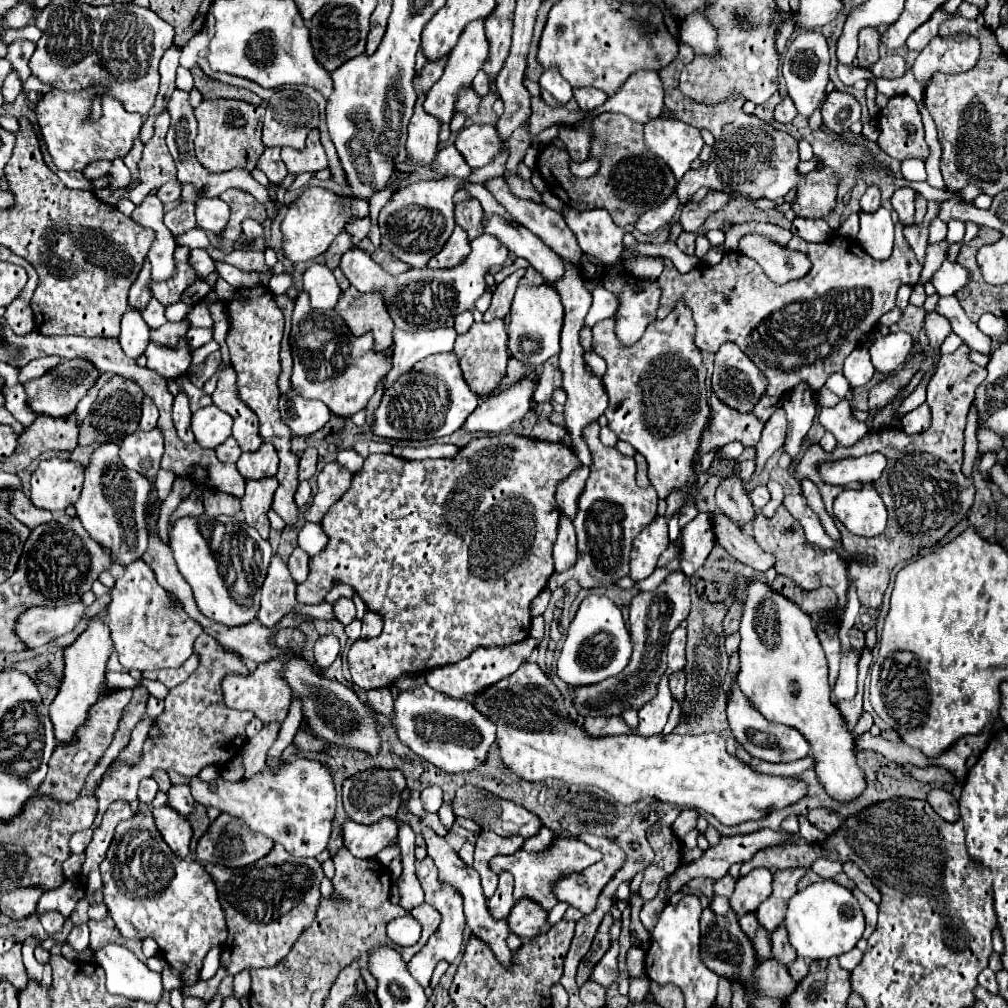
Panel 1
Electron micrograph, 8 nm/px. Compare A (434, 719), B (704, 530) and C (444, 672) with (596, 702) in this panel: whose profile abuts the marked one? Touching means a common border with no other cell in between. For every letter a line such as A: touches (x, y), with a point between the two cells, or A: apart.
A: apart
B: touches (683, 573)
C: apart

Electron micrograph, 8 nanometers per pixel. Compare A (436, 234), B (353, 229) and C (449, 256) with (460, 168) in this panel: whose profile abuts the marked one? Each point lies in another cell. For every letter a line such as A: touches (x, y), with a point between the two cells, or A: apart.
A: touches (458, 176)
B: apart
C: apart

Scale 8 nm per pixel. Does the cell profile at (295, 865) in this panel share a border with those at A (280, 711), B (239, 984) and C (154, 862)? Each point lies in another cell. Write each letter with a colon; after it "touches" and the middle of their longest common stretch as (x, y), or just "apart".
A: apart
B: touches (241, 971)
C: touches (219, 902)

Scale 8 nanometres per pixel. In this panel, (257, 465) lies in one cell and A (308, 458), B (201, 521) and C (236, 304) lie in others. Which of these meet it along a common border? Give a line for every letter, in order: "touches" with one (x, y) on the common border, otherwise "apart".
A: apart
B: apart
C: touches (277, 455)

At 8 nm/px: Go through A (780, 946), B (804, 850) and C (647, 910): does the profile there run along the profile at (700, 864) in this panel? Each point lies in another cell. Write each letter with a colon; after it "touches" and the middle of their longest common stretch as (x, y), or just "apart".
A: apart
B: touches (767, 847)
C: touches (665, 891)

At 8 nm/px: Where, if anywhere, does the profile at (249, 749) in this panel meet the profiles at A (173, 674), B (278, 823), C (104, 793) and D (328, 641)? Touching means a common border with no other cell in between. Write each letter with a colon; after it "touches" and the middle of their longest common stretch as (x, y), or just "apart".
A: apart
B: touches (254, 774)
C: touches (242, 747)
D: apart

